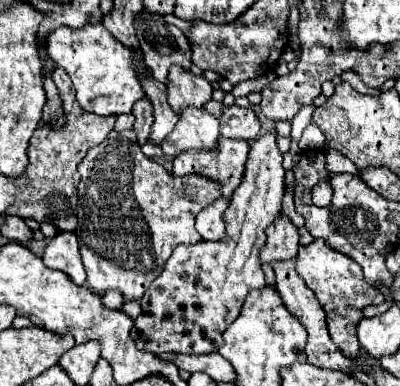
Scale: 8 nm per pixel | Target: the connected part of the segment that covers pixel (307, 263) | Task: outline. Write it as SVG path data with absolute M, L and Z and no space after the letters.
M314 239L306 247L304 245L300 247L296 271L306 281L306 285L314 291L320 305L324 307L332 341L338 345L338 349L344 355L356 357L360 353L360 343L356 339L356 325L362 319L362 307L382 303L384 295L380 293L380 289L376 289L364 281L362 267L358 263L354 263L350 257L330 249L322 239Z

